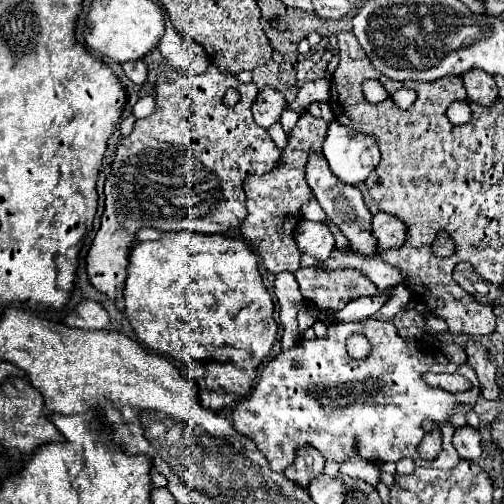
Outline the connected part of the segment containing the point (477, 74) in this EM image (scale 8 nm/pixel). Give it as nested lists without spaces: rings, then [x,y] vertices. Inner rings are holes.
[[[467,71],[467,75],[463,75],[465,81],[465,89],[469,93],[469,99],[477,105],[491,105],[497,99],[497,85],[495,85],[495,77],[487,75],[485,71]]]

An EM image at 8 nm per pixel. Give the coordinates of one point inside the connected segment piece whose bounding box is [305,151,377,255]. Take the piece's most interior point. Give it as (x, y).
(335, 197)

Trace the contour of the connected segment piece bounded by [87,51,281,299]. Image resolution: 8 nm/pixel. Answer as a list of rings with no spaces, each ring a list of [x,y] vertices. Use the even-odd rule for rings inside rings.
[[[189,51],[189,55],[191,65],[187,69],[173,67],[169,63],[171,69],[157,77],[157,111],[151,117],[137,119],[131,135],[119,141],[111,175],[105,181],[105,213],[101,217],[101,229],[97,231],[87,253],[87,273],[95,289],[109,295],[111,299],[121,295],[127,271],[127,255],[135,245],[135,233],[141,227],[153,227],[159,231],[197,231],[211,235],[239,229],[247,217],[243,181],[249,177],[249,173],[263,175],[271,171],[281,157],[281,151],[269,133],[251,119],[251,103],[259,93],[257,85],[241,83],[237,75],[221,73],[219,67],[215,67],[215,63],[211,63],[205,54],[195,55]],[[229,87],[235,87],[241,93],[241,101],[235,107],[227,107],[223,103],[223,95]]]

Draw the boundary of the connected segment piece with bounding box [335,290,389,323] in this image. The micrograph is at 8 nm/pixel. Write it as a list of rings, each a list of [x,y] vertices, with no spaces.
[[[388,291],[375,295],[375,297],[357,297],[355,301],[349,301],[339,313],[335,313],[335,321],[345,323],[345,321],[363,321],[363,319],[369,319],[387,301]]]

